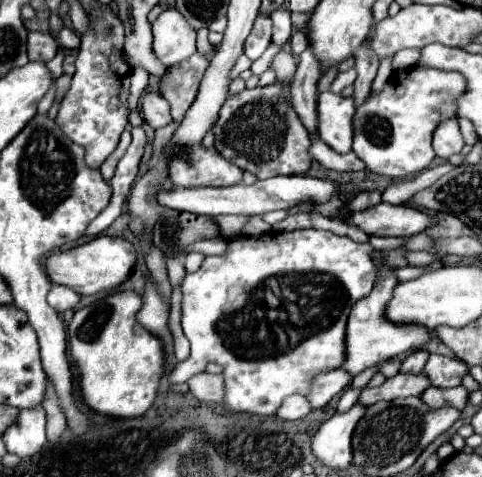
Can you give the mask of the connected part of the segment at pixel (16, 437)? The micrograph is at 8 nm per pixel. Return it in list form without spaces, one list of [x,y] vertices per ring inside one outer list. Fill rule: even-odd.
[[[37,405],[35,409],[21,409],[17,421],[3,435],[7,451],[19,457],[31,457],[45,445],[45,409]]]

